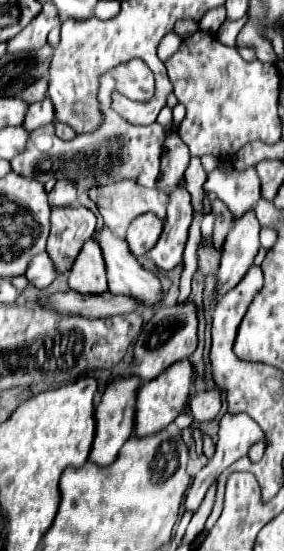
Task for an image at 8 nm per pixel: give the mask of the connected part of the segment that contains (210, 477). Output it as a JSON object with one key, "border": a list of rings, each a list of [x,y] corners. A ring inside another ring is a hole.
{"border":[[[226,413],[226,415],[222,417],[222,421],[220,421],[220,433],[218,433],[218,435],[220,435],[220,439],[218,439],[218,443],[216,443],[214,457],[208,461],[206,467],[202,467],[202,469],[196,473],[196,477],[194,477],[194,481],[192,481],[192,487],[188,489],[184,507],[186,507],[186,511],[190,511],[190,513],[196,513],[196,511],[198,511],[198,507],[200,507],[200,503],[202,503],[202,499],[204,499],[204,493],[206,493],[206,489],[212,485],[212,481],[214,481],[216,475],[220,475],[220,473],[222,473],[224,469],[228,469],[234,461],[238,461],[240,457],[244,457],[244,455],[248,453],[248,449],[250,449],[252,443],[264,441],[264,433],[260,431],[260,427],[258,427],[252,419],[248,419],[248,415],[228,415],[228,413]]]}

